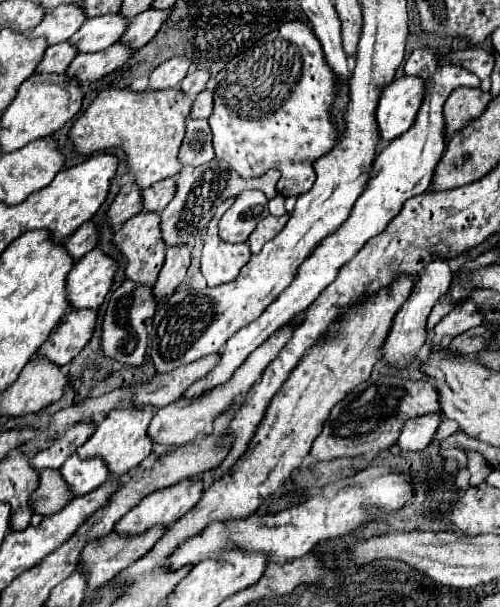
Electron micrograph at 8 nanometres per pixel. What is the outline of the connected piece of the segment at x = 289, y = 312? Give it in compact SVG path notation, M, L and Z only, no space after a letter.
M415 49L407 63L405 63L405 75L419 75L426 82L425 97L417 114L417 119L413 123L413 127L409 131L405 131L401 137L397 137L395 141L391 141L377 157L373 163L373 173L371 179L367 183L367 189L363 191L363 195L355 201L353 211L349 215L349 219L329 237L325 237L317 247L315 253L311 253L307 257L307 261L299 267L295 281L265 309L265 313L255 319L253 323L245 325L243 329L239 329L227 343L225 349L221 351L221 363L203 379L195 381L185 397L193 397L199 393L205 393L209 389L213 389L215 385L225 383L233 371L247 359L247 355L257 349L271 333L275 333L281 325L285 325L289 319L293 319L295 315L303 313L317 297L319 293L333 283L333 279L337 277L339 269L351 261L357 251L375 235L383 233L385 227L391 223L391 219L401 211L403 203L407 199L411 199L413 195L421 195L427 191L427 187L431 185L433 179L433 171L445 151L445 137L443 137L443 129L445 129L445 121L441 119L441 111L443 111L443 103L447 101L447 97L459 89L459 87L481 87L481 81L477 79L477 75L465 71L459 65L437 65L435 57L439 53L431 51L431 49Z

